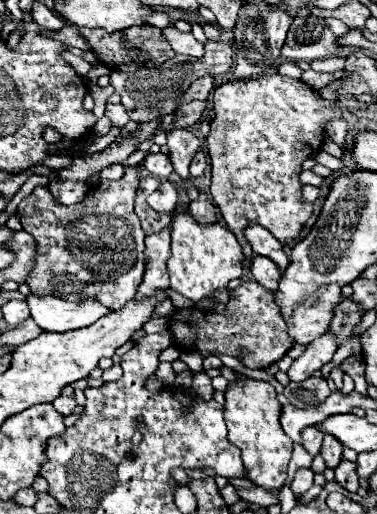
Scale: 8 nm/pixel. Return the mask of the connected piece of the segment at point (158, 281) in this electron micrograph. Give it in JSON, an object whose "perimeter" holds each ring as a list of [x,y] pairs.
{"perimeter":[[[169,228],[145,238],[145,274],[135,294],[137,302],[169,288],[169,276],[165,266],[167,258],[169,258]]]}

